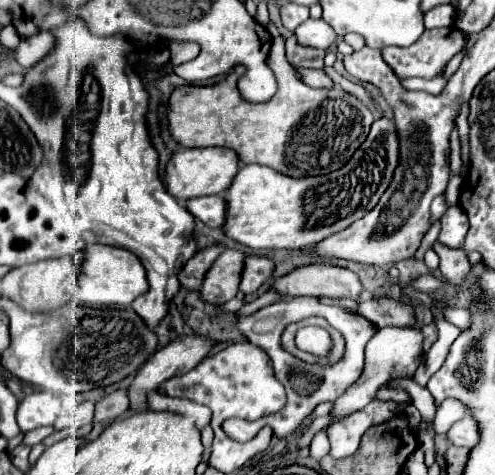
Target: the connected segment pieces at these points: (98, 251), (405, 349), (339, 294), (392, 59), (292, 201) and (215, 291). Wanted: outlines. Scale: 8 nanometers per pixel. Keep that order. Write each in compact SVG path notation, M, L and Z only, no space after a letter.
M93 244L93 246L87 246L83 252L85 252L85 264L79 276L79 294L77 294L79 304L127 308L137 296L149 290L147 272L141 260L133 252L119 246L107 246L107 244Z
M395 326L379 328L375 338L371 338L365 346L365 370L363 370L361 378L341 398L335 400L335 406L333 406L335 420L345 418L359 408L365 408L371 400L375 400L379 386L383 386L385 382L389 382L393 378L413 378L413 374L421 362L421 356L423 356L421 328L395 328Z
M329 264L295 268L291 274L277 278L273 288L285 296L325 296L333 300L357 300L363 292L363 284L355 272Z
M447 26L447 28L433 28L433 30L425 30L423 36L407 46L407 48L399 48L399 46L387 46L381 50L381 54L385 56L383 60L393 68L393 72L399 78L407 78L407 76L421 76L421 78L435 78L443 72L445 64L463 50L465 41L461 36L455 36L455 26Z
M379 116L353 158L331 174L291 178L261 164L241 166L241 172L225 194L229 210L225 234L249 248L297 250L313 246L323 238L349 228L355 220L375 208L399 166L399 148L401 142L395 122Z
M225 250L205 276L201 288L203 300L219 306L235 298L235 294L239 292L239 280L245 268L245 258L247 254L241 250Z

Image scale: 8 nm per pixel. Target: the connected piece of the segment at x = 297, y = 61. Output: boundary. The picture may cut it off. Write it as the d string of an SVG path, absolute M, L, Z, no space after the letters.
M291 34L287 38L287 60L293 66L305 66L305 68L323 68L323 58L325 58L325 50L315 50L315 48L307 48L301 46L295 38L295 34Z

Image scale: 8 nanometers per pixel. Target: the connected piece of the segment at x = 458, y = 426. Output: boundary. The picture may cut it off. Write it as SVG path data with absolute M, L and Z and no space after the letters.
M465 416L463 420L459 420L451 426L451 430L447 432L447 438L455 446L475 448L479 444L479 424L471 416Z

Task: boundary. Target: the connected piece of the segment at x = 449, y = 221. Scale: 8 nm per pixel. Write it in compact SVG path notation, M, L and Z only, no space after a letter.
M451 206L445 216L441 218L441 234L439 234L439 242L443 242L449 248L461 248L463 238L469 230L469 218L463 212L461 206Z

